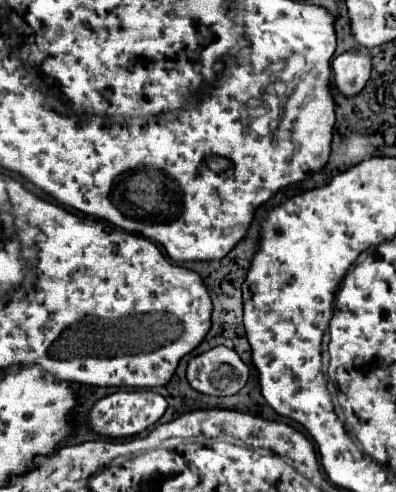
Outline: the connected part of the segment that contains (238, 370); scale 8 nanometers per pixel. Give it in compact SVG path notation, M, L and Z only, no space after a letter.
M217 346L209 352L193 356L187 366L189 384L213 396L231 396L237 394L249 378L249 368L237 356L235 350Z

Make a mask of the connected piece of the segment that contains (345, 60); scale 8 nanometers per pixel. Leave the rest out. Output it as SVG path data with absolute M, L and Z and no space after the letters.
M357 48L357 50L345 52L345 54L337 56L331 64L333 82L335 82L337 90L347 98L351 98L363 90L365 82L369 80L369 72L371 72L371 58L369 58L367 48Z

